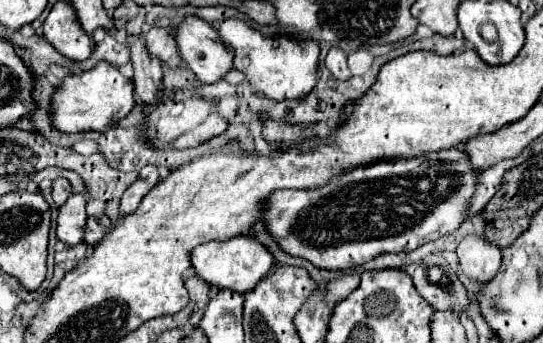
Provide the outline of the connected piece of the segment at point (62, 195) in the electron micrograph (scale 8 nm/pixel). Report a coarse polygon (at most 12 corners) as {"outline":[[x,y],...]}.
{"outline":[[59,177],[53,181],[53,201],[61,207],[71,195],[71,183]]}

